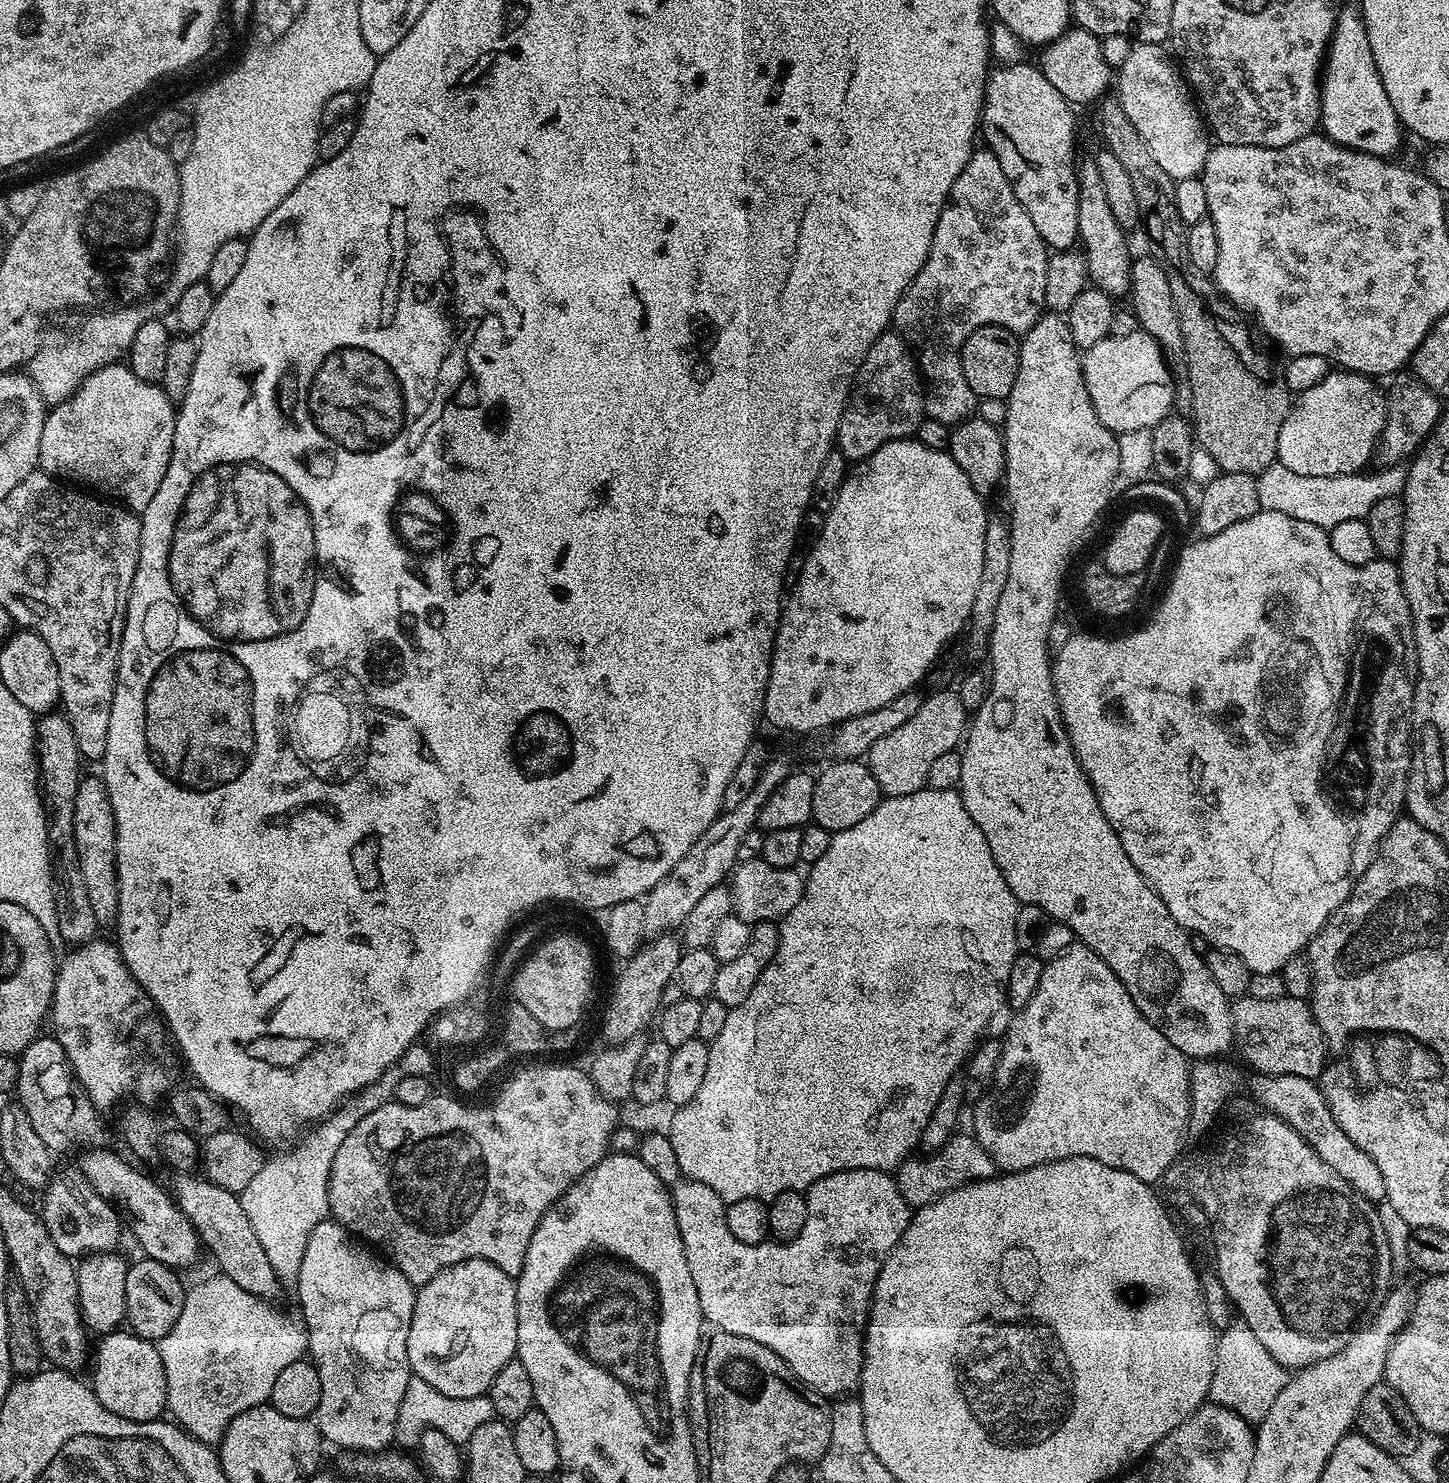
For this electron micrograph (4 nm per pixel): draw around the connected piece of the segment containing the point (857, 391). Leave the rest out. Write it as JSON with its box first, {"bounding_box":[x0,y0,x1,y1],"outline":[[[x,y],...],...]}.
{"bounding_box":[835,330,924,462],"outline":[[[885,330],[870,346],[858,370],[854,387],[844,406],[836,431],[835,447],[849,462],[865,460],[886,442],[915,437],[924,414],[924,386],[916,357],[903,336],[895,330]]]}

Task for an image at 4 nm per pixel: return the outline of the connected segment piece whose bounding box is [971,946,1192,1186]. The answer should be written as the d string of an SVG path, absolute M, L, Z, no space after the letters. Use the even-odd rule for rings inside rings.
M1073 946L1058 958L1045 963L1042 970L1042 982L1034 998L1030 998L1028 1005L1011 1018L1013 1020L1008 1028L1008 1040L1003 1041L1004 1049L1008 1052L1008 1060L1016 1060L1016 1064L1040 1064L1040 1068L1036 1068L1036 1100L1032 1100L1028 1113L1024 1113L1024 1120L1020 1120L1020 1128L1012 1128L1012 1132L999 1132L991 1115L980 1116L972 1124L971 1131L977 1142L988 1151L997 1169L1007 1174L1030 1170L1039 1164L1049 1164L1066 1158L1094 1158L1106 1166L1126 1170L1142 1182L1153 1186L1159 1185L1159 1180L1171 1170L1172 1163L1179 1158L1180 1151L1184 1148L1184 1136L1189 1135L1192 1070L1189 1057L1184 1056L1182 1050L1178 1050L1178 1046L1174 1046L1174 1042L1170 1042L1170 1038L1162 1034L1162 1030L1155 1028L1142 1014L1142 1010L1138 1010L1138 1006L1134 1006L1134 998L1130 998L1118 974L1114 974L1114 970L1110 970L1110 966L1102 958L1098 958L1094 950L1083 946Z

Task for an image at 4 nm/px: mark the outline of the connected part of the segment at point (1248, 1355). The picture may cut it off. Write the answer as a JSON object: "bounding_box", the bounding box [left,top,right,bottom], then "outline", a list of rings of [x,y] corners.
{"bounding_box":[1208,1322,1290,1422],"outline":[[[1233,1322],[1219,1333],[1216,1341],[1216,1365],[1214,1378],[1208,1391],[1211,1403],[1229,1408],[1249,1422],[1259,1422],[1270,1406],[1274,1406],[1274,1398],[1282,1394],[1282,1386],[1290,1379],[1289,1373],[1258,1342],[1254,1330],[1243,1322]]]}

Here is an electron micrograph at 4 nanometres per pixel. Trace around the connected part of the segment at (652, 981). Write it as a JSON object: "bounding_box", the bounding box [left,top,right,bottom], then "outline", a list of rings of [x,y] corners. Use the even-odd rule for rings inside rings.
{"bounding_box":[604,934,682,1046],"outline":[[[660,934],[641,947],[640,951],[623,965],[616,976],[608,1009],[604,1012],[604,1036],[609,1045],[617,1046],[635,1041],[636,1036],[648,1023],[657,1019],[661,1011],[662,990],[666,984],[676,979],[682,944],[675,935]]]}

